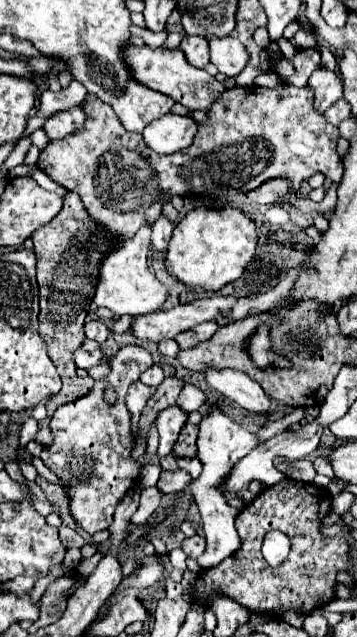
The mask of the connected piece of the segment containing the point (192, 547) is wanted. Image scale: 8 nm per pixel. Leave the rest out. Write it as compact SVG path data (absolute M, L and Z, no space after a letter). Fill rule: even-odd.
M193 535L181 543L181 549L187 553L187 557L197 561L199 555L205 551L205 539L201 535Z

